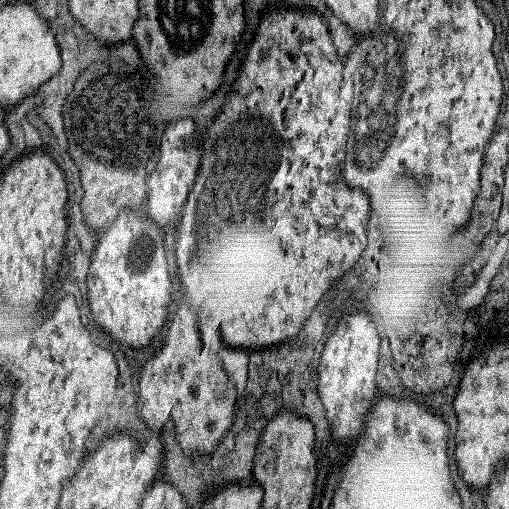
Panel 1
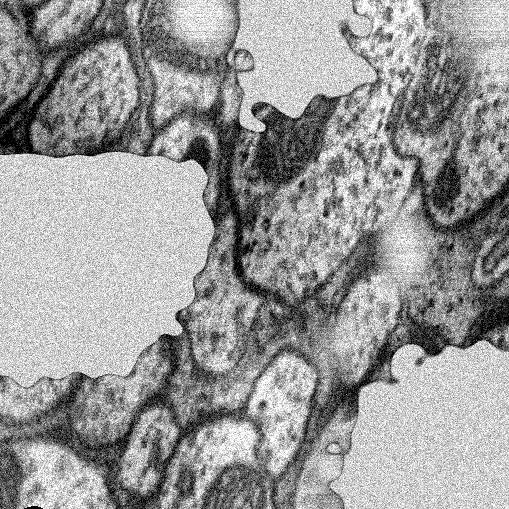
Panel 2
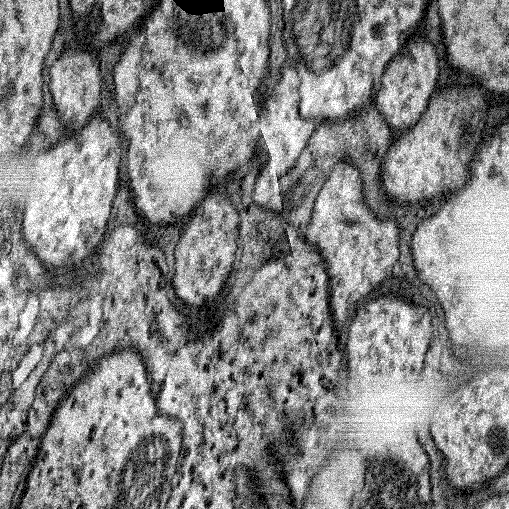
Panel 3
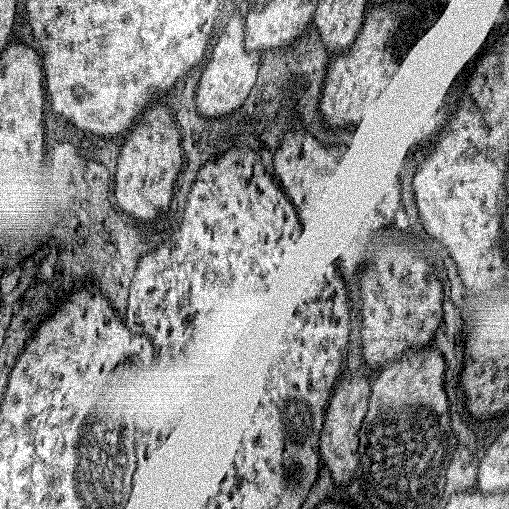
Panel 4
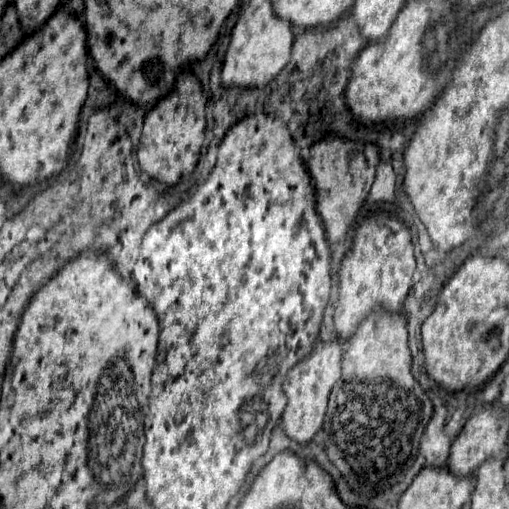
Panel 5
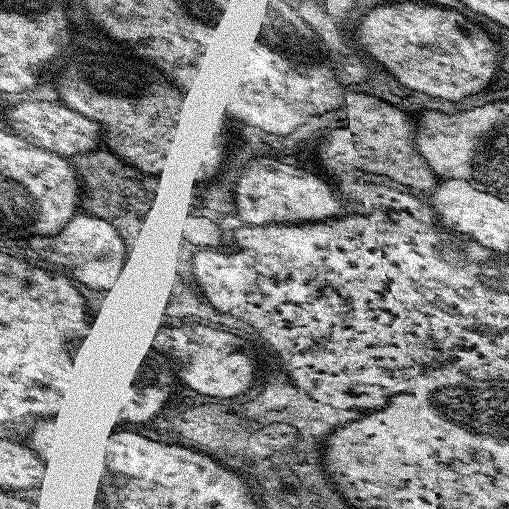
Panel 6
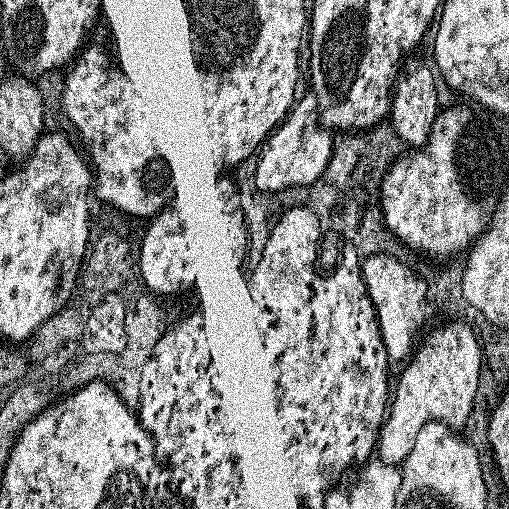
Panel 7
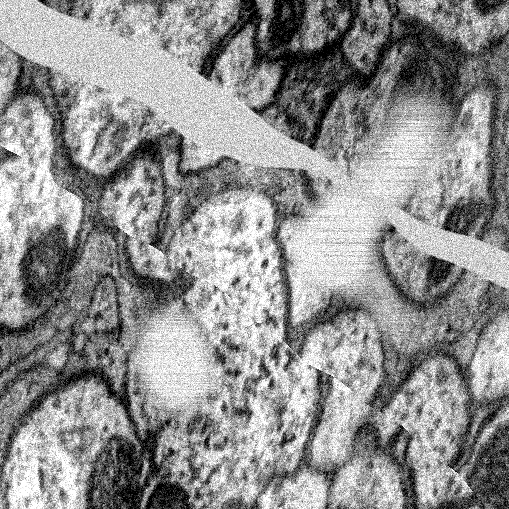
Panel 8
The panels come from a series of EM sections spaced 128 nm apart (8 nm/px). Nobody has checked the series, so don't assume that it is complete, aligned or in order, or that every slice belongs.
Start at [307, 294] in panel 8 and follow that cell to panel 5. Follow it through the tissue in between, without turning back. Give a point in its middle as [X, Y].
[343, 171]

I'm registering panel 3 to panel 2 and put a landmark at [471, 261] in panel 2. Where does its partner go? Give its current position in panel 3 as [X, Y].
[103, 305]

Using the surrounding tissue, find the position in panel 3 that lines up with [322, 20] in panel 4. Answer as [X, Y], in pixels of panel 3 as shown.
[385, 106]

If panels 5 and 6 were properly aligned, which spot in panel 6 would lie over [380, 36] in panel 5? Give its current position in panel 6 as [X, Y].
[89, 128]

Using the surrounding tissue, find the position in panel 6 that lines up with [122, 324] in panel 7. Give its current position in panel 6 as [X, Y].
[278, 417]

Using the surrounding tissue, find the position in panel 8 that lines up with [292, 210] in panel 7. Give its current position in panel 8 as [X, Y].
[216, 179]

